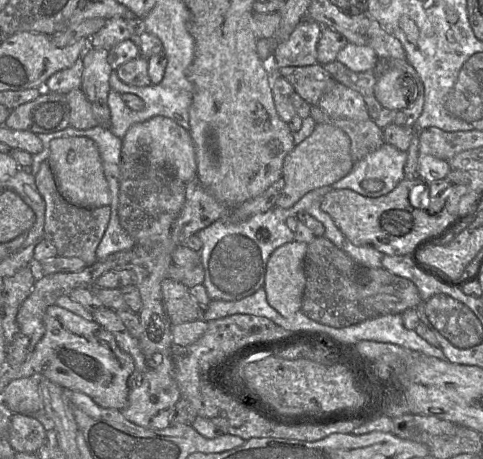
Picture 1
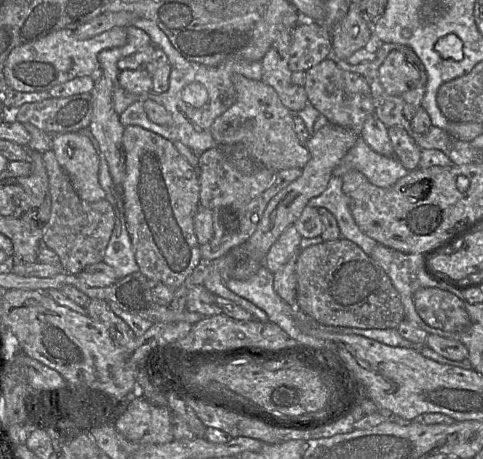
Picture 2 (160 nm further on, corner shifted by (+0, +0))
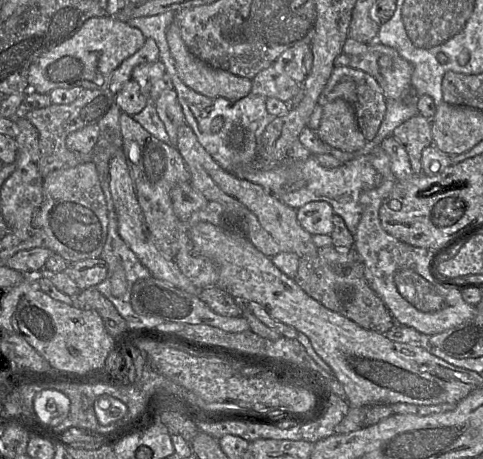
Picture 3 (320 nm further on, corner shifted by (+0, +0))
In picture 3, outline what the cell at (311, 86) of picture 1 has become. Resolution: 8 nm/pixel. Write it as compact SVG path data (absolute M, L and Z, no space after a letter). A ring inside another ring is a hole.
M335 66L317 103L323 107L338 98L345 100L353 107L359 129L367 142L370 143L375 138L383 121L387 104L387 100L377 81L373 76L362 70Z

